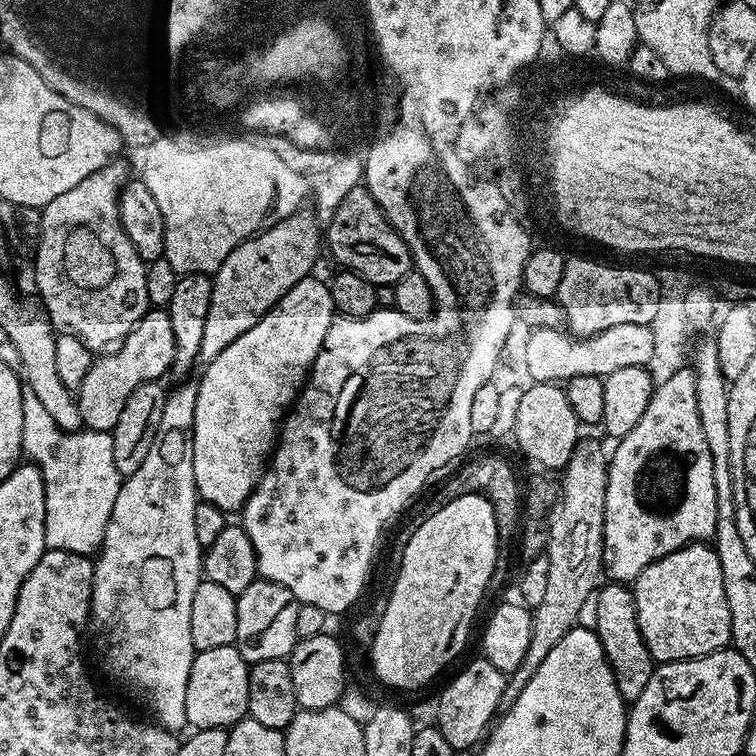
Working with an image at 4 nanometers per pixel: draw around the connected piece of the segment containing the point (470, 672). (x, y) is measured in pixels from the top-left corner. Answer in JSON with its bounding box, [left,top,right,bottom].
[435,658,508,750]

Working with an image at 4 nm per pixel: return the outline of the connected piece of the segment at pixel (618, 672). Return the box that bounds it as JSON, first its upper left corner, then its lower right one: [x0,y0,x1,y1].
[594,582,654,702]

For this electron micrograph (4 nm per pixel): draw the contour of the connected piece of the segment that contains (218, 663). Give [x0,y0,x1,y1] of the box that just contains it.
[186,644,250,729]

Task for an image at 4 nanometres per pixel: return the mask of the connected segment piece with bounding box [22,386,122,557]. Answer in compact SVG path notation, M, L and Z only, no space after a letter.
M27 386L22 387L22 452L31 463L40 469L42 474L42 482L46 490L46 538L45 545L54 550L70 550L74 554L82 554L91 557L93 554L99 553L100 546L104 542L106 534L106 526L110 522L110 510L114 510L114 501L118 499L118 490L122 483L122 477L118 474L118 466L114 466L114 442L112 441L111 432L93 432L91 430L81 430L78 432L64 432L58 426L58 422L54 422L54 418L50 418L50 414L42 406L42 402L38 402L34 390L30 390Z

